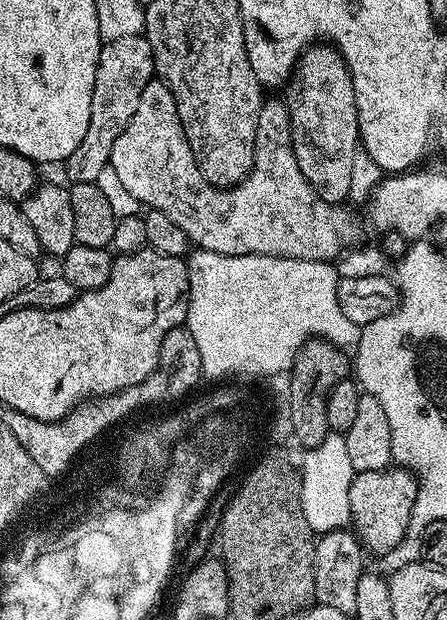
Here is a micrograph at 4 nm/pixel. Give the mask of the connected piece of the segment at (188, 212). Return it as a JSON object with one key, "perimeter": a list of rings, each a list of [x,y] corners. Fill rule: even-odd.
{"perimeter":[[[154,78],[138,97],[138,110],[134,118],[126,122],[126,130],[118,134],[114,148],[110,150],[109,165],[118,174],[119,181],[134,194],[141,206],[168,214],[188,235],[197,249],[226,254],[227,256],[281,256],[299,260],[335,261],[353,243],[356,224],[347,207],[328,204],[306,182],[302,170],[298,170],[298,158],[292,149],[292,131],[288,106],[283,99],[265,99],[258,114],[258,130],[254,142],[254,162],[240,183],[232,188],[216,188],[206,182],[196,165],[194,154],[184,137],[182,122],[178,118],[178,106],[172,91],[159,78]]]}

